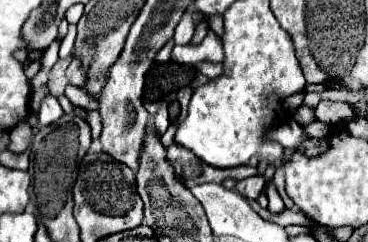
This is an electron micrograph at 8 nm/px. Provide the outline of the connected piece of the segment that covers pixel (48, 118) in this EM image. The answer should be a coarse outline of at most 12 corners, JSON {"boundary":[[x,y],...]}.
{"boundary":[[46,96],[40,104],[40,126],[54,124],[64,114],[54,96]]}

